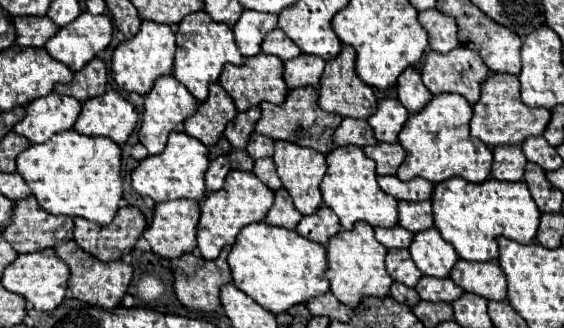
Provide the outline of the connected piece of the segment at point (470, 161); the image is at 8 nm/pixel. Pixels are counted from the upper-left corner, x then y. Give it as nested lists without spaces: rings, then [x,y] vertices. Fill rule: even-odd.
[[[459,94],[435,96],[427,104],[427,108],[423,108],[423,112],[411,114],[399,134],[399,142],[405,148],[407,158],[399,166],[397,178],[405,182],[405,180],[421,176],[433,184],[439,184],[453,176],[465,178],[467,182],[473,182],[473,184],[481,184],[489,180],[493,150],[489,146],[483,146],[479,138],[471,136],[469,132],[471,118],[473,118],[473,108]]]

